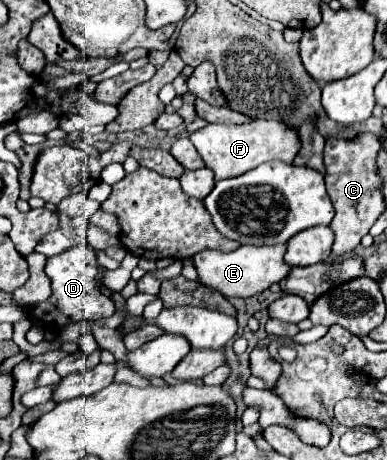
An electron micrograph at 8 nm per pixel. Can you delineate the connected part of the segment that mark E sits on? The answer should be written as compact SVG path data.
M241 245L231 253L221 253L215 249L207 249L207 251L199 251L193 257L193 265L197 269L199 281L213 289L223 293L225 297L253 297L259 295L263 291L267 291L273 283L281 281L291 267L283 261L283 253L285 253L285 245L273 245L273 247L253 247L253 245Z

